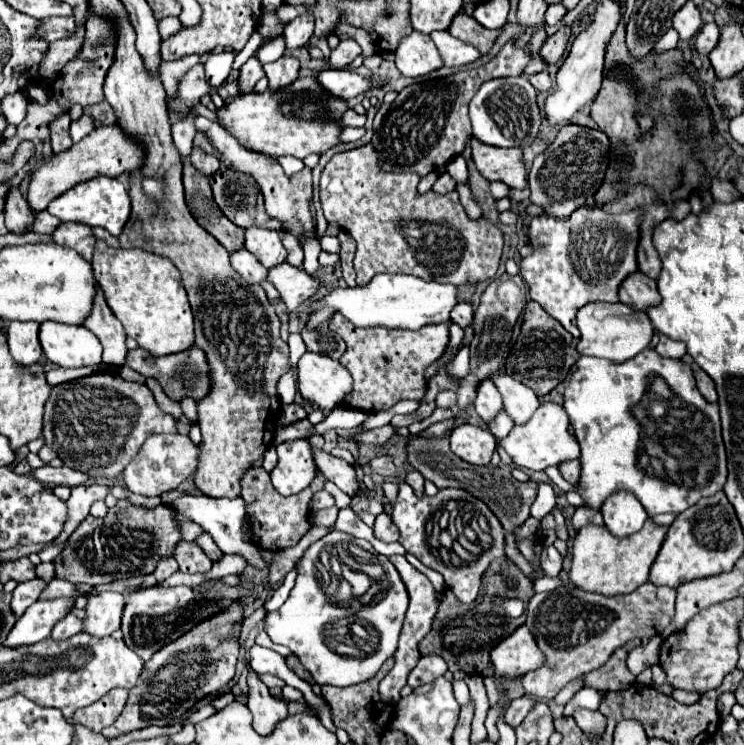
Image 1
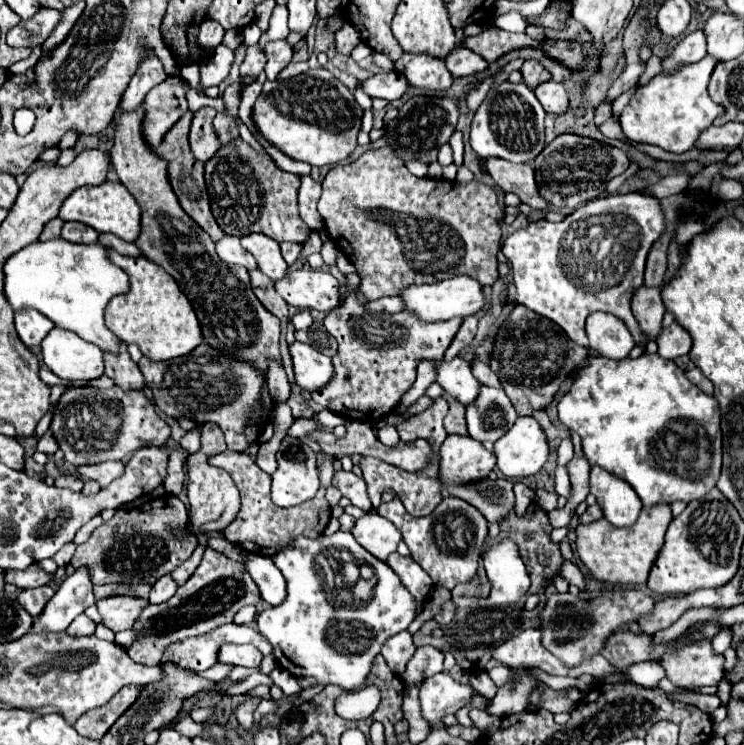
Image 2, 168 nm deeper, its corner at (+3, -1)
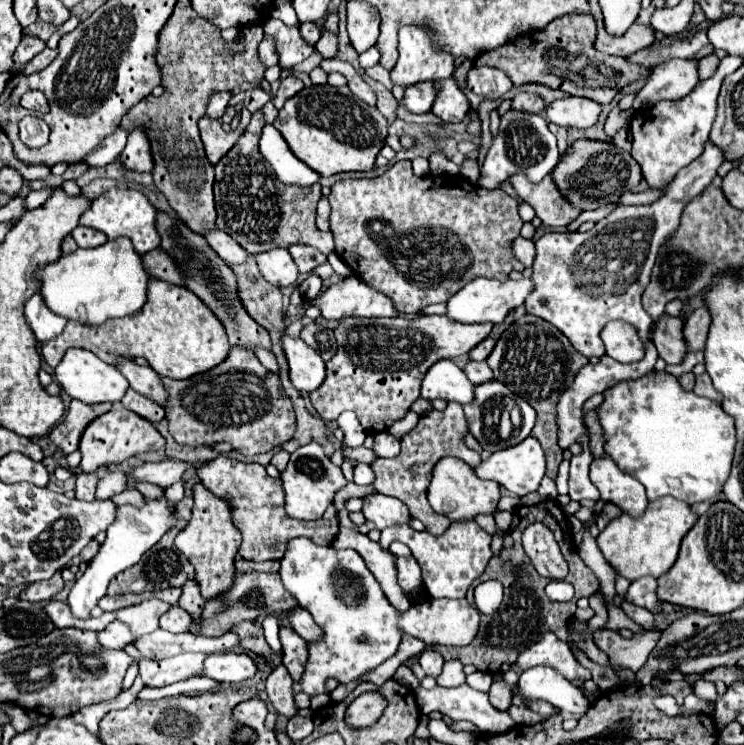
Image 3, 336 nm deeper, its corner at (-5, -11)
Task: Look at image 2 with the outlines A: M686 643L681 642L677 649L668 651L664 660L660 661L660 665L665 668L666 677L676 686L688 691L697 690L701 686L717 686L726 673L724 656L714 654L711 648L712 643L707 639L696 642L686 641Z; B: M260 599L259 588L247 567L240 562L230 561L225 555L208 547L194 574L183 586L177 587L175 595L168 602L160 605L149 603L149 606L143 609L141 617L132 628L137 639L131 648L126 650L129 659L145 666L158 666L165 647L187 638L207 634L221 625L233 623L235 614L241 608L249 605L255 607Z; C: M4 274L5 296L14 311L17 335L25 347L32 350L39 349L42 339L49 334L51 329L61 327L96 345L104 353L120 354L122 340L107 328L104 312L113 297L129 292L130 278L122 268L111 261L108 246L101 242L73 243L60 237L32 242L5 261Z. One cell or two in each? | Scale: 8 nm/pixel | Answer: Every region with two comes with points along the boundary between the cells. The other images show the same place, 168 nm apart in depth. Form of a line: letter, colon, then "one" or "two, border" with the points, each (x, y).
A: one
B: one
C: two, border (14, 312), (24, 307), (33, 307), (55, 326)

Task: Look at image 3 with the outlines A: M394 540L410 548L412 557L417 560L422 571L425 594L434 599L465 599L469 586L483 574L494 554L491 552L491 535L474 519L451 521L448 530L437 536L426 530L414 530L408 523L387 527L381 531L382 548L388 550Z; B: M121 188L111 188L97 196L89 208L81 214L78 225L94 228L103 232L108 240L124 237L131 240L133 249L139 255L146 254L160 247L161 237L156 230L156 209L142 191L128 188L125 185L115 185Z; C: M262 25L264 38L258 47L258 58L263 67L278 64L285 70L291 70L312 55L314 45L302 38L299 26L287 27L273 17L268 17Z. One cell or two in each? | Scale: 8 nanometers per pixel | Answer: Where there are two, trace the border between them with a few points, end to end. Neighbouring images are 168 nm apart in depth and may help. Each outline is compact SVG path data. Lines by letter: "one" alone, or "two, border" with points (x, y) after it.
A: one
B: one
C: two, border (264, 35), (267, 35), (273, 41), (278, 63)

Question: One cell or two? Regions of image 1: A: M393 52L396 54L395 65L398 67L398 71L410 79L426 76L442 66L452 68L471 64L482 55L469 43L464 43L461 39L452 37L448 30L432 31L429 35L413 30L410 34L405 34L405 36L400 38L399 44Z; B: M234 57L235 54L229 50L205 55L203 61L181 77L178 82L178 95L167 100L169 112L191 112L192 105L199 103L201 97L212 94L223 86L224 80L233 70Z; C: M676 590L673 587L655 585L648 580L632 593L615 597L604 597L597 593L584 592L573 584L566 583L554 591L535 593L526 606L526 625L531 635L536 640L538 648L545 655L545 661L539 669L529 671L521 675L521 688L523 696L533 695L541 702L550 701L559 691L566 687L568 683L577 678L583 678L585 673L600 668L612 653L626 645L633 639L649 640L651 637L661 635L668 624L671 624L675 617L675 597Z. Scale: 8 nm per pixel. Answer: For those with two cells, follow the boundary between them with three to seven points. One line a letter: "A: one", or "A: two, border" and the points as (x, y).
A: two, border (429, 35), (437, 50), (444, 65)
B: two, border (203, 60), (205, 80), (215, 89)
C: one

